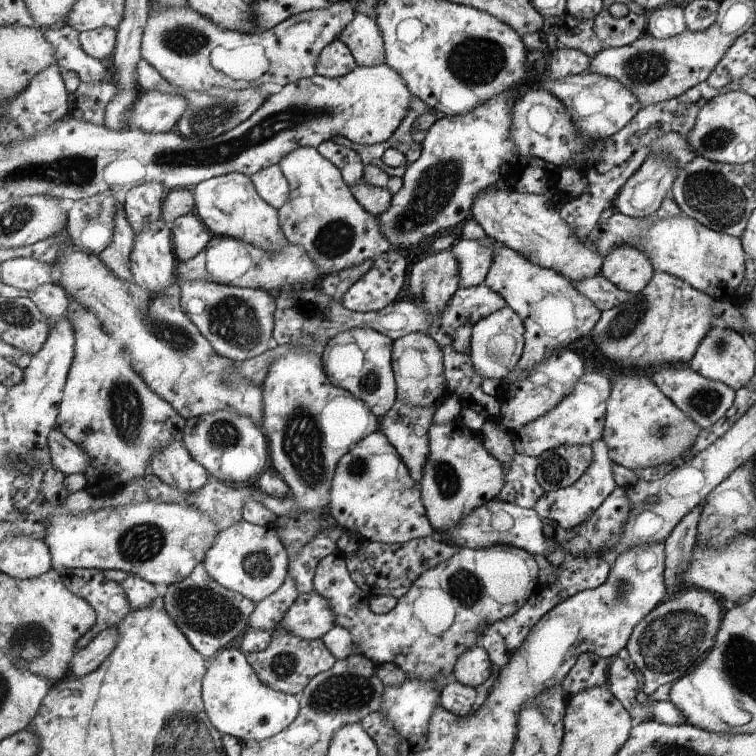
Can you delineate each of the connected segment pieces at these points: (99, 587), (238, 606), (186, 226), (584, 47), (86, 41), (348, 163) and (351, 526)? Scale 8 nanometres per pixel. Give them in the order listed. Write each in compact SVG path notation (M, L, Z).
M77 568L62 577L69 590L87 599L97 612L97 624L77 642L78 649L93 644L93 640L107 628L117 627L133 610L125 588L119 582L107 580L102 571Z
M204 562L197 564L185 580L167 587L167 591L160 600L167 614L175 620L181 632L188 636L189 642L209 660L231 642L235 642L245 630L251 628L250 619L256 610L256 603L225 588L207 572Z
M196 213L175 219L171 226L173 246L179 262L195 260L213 237L213 232Z
M565 12L563 16L545 18L546 35L555 34L563 46L585 52L595 58L603 48L603 41L595 34L594 20L579 20L577 16Z
M99 27L80 33L81 46L97 60L111 61L118 41L117 29Z
M334 139L324 141L318 148L321 154L333 161L337 168L341 169L345 182L353 187L365 174L363 174L363 160L359 156L359 152L355 152L353 148L347 148L341 144L337 144Z
M384 432L361 439L337 465L328 510L332 521L353 536L387 544L406 543L419 537L439 534L429 520L422 489L413 480L400 452Z

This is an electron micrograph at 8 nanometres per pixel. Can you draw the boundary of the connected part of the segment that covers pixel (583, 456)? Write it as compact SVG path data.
M560 446L538 458L537 480L546 492L573 486L593 464L592 446Z

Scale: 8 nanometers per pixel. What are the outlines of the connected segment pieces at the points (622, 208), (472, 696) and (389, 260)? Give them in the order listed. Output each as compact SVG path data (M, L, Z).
M651 154L617 195L614 211L638 219L654 216L677 178L677 166Z
M452 680L447 688L442 690L440 704L449 712L463 717L476 710L480 703L475 687L465 686L462 682Z
M395 247L375 259L373 268L364 274L343 296L345 308L368 313L387 308L397 300L407 282L407 258Z

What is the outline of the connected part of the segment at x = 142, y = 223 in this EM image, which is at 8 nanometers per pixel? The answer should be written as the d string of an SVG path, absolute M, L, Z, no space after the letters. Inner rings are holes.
M158 182L141 184L124 196L126 214L136 235L141 234L149 224L162 218L163 204L167 190Z

